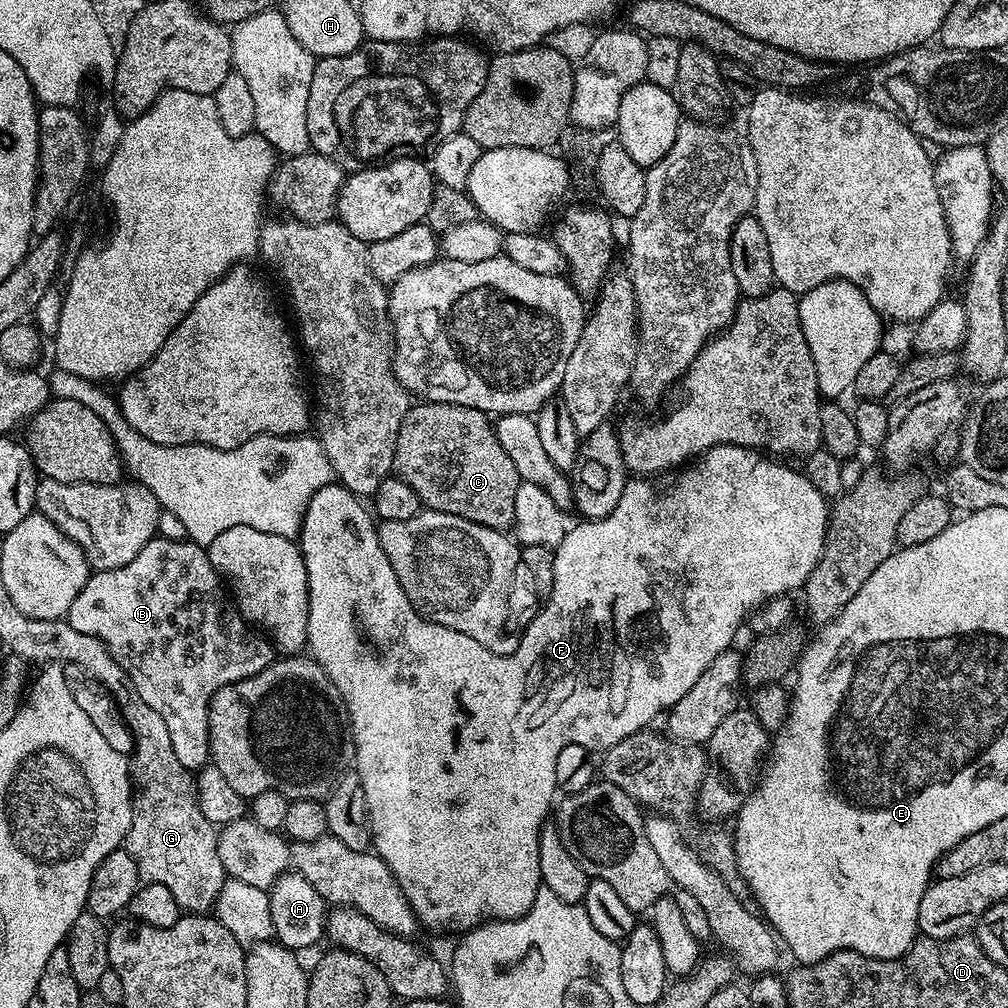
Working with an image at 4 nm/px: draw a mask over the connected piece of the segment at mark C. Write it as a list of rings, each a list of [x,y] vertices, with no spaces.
[[[413,403],[398,430],[394,472],[409,484],[414,494],[418,494],[425,509],[458,514],[458,518],[478,522],[499,532],[513,527],[514,494],[518,494],[518,486],[522,482],[520,472],[514,470],[510,454],[502,450],[493,421],[487,412],[457,404]]]

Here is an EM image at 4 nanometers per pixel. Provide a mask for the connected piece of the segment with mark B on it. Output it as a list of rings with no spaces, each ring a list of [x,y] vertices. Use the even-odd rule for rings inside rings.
[[[154,538],[146,546],[142,546],[139,554],[130,558],[130,562],[126,562],[126,566],[93,571],[89,575],[86,586],[82,586],[82,590],[78,590],[78,598],[74,598],[74,602],[70,602],[70,610],[66,619],[70,626],[74,626],[74,630],[78,630],[78,634],[90,634],[106,645],[110,654],[118,662],[118,666],[122,666],[122,670],[126,670],[126,674],[130,674],[130,682],[134,682],[134,690],[138,690],[142,702],[146,702],[146,706],[150,706],[153,710],[158,710],[158,714],[162,714],[162,722],[166,722],[166,730],[170,730],[170,742],[174,742],[174,755],[177,756],[178,762],[182,762],[182,766],[186,769],[199,770],[209,763],[212,755],[210,734],[208,733],[208,711],[214,694],[218,690],[222,690],[222,686],[245,680],[266,670],[266,666],[270,666],[274,659],[274,645],[271,640],[261,635],[255,627],[250,626],[249,621],[240,615],[239,608],[230,599],[229,593],[222,583],[222,577],[210,562],[205,549],[184,538],[179,538],[180,540],[160,539]]]

